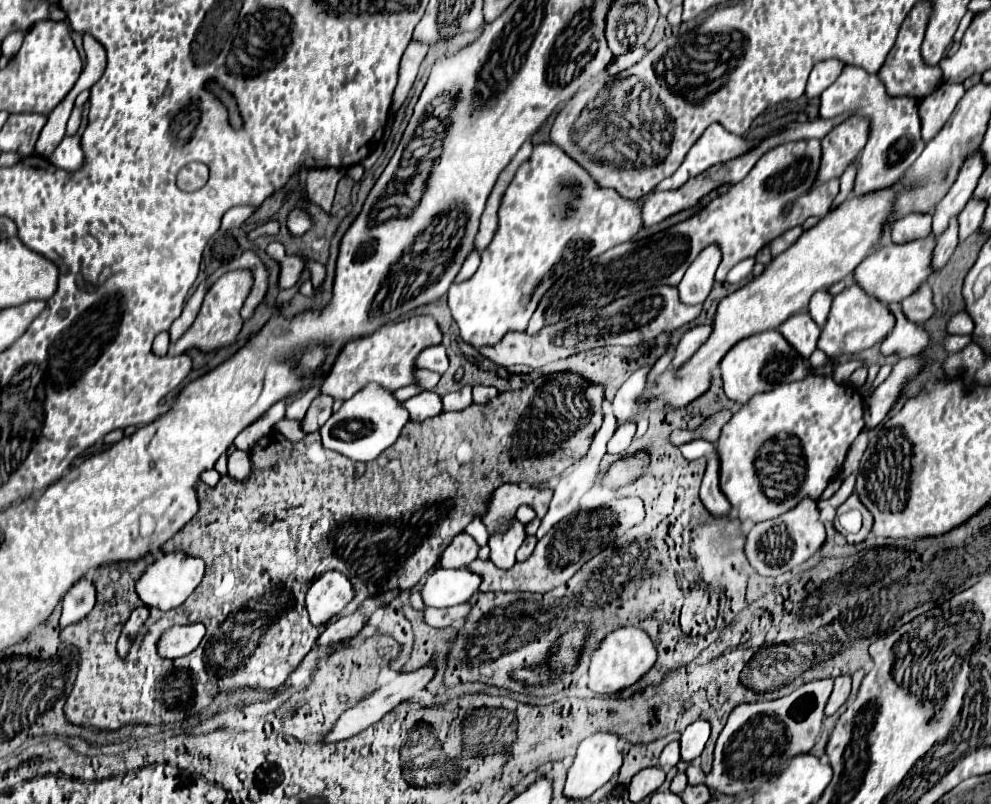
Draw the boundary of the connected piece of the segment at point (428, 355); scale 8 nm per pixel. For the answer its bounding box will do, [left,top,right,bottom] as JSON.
[422,344,448,374]

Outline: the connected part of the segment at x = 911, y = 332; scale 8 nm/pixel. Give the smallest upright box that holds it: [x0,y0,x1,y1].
[880,306,928,358]

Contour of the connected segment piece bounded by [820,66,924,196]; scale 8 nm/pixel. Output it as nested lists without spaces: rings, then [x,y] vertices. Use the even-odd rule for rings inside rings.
[[[844,66],[838,80],[822,92],[820,118],[840,116],[844,112],[852,112],[854,116],[864,116],[870,120],[870,140],[860,152],[854,194],[860,196],[870,190],[880,190],[896,184],[924,150],[924,142],[920,140],[918,100],[910,96],[888,96],[884,84],[876,74],[866,74],[866,70],[860,70],[858,66]]]

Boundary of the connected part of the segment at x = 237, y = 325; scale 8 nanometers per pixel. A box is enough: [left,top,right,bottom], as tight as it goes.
[172,270,248,352]

